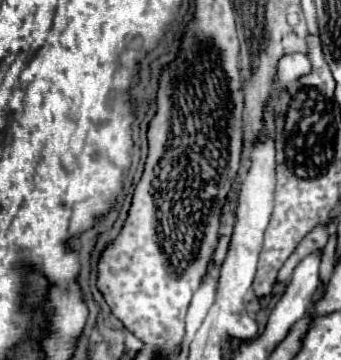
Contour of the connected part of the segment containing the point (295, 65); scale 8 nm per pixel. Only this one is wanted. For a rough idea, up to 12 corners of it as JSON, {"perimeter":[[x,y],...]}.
{"perimeter":[[284,55],[278,63],[274,97],[292,81],[312,73],[306,55]]}

